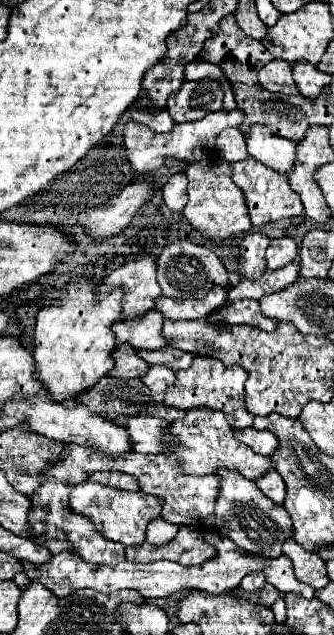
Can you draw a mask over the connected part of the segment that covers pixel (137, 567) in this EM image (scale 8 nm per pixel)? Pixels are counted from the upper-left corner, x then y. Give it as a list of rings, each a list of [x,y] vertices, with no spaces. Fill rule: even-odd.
[[[216,530],[205,531],[203,535],[208,543],[216,547],[218,555],[214,559],[202,563],[202,565],[196,565],[196,567],[184,567],[184,565],[172,563],[172,561],[154,561],[154,563],[146,563],[146,565],[122,561],[122,563],[116,563],[114,567],[110,567],[110,565],[96,567],[94,563],[80,559],[80,555],[76,555],[72,551],[62,551],[60,555],[54,555],[44,565],[34,565],[34,563],[22,563],[22,565],[24,565],[24,573],[32,581],[42,583],[58,599],[60,597],[64,599],[72,591],[78,591],[84,587],[90,587],[90,589],[100,591],[100,593],[112,593],[112,591],[120,591],[120,589],[136,589],[144,597],[168,597],[180,589],[202,589],[202,591],[208,591],[212,595],[220,595],[224,591],[238,587],[242,577],[252,573],[252,571],[264,571],[266,581],[272,583],[282,593],[298,593],[306,599],[312,599],[316,595],[316,591],[312,587],[308,587],[306,583],[300,583],[294,577],[292,561],[286,555],[282,555],[278,559],[266,559],[260,555],[252,555],[248,551],[240,551],[240,547],[236,547],[228,537],[220,535],[220,532]]]

